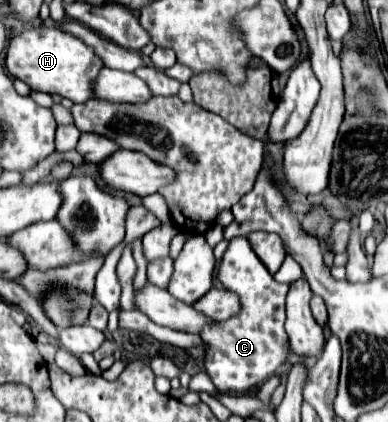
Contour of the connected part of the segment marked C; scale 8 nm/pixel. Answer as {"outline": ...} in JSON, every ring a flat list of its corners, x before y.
{"outline":[[244,235,230,241,228,251,224,253,218,267,218,279,228,291,240,295,242,311,234,315,234,319,204,327,204,331,200,333,206,343,206,373,210,375,218,391,246,393,262,385,284,363,288,343,284,331,284,301,288,285,280,285,274,281,270,271,252,251,248,237]]}

